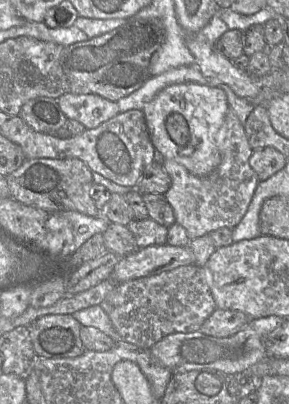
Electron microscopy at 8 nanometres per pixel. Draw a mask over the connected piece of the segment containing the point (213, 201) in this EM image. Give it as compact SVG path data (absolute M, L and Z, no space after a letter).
M230 108L219 129L215 142L221 155L219 166L207 176L191 174L183 165L163 159L162 166L171 177L171 186L164 194L174 211L175 220L183 226L190 240L219 228L233 229L245 215L259 179L249 163L253 149L245 126Z

